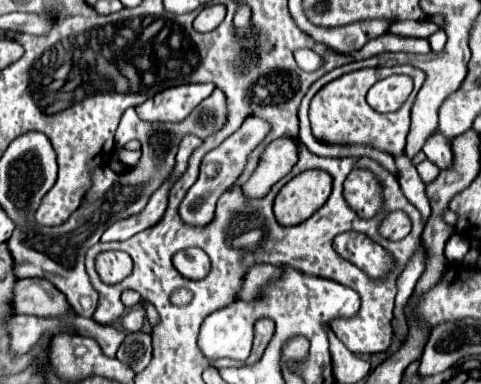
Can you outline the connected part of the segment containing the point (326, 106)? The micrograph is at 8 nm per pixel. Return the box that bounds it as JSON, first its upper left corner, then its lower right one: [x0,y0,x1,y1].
[309,65,425,157]

